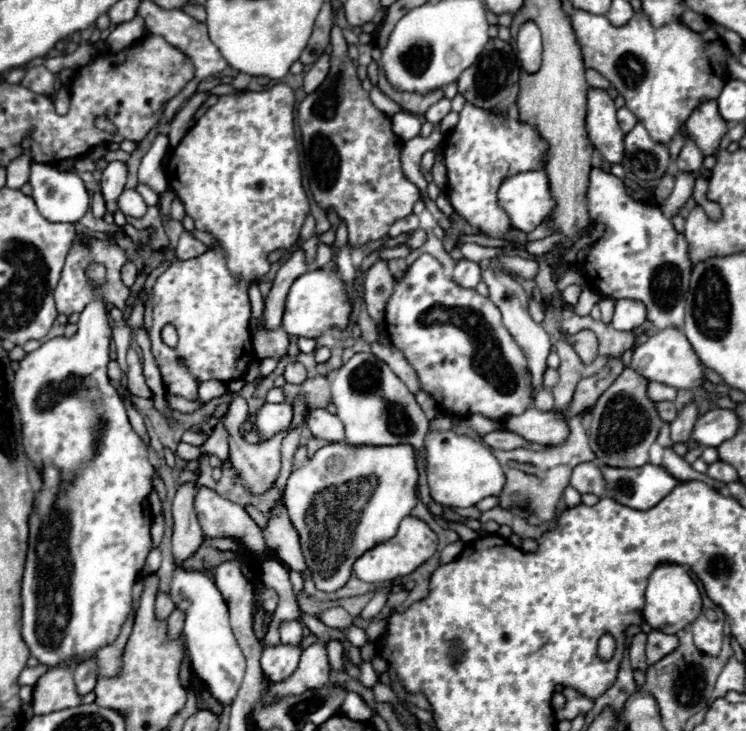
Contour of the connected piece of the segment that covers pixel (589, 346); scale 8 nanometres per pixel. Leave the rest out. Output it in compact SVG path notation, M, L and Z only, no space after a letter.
M582 330L578 334L572 334L570 336L570 344L574 346L574 350L578 352L580 360L586 366L590 366L596 360L596 356L598 356L598 338L596 338L594 332Z

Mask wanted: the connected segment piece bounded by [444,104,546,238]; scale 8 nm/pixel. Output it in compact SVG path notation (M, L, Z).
M466 104L460 112L458 126L444 140L444 158L448 168L446 196L454 210L472 226L488 236L502 238L510 228L506 212L498 206L496 190L500 182L516 172L538 170L546 154L546 142L536 134L530 124L522 124L516 116L494 116L488 110L480 110Z

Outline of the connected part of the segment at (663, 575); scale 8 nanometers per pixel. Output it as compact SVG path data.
M660 564L652 572L652 576L648 580L648 588L646 588L644 618L654 630L676 634L676 632L684 630L686 626L690 626L700 616L700 610L702 610L702 598L700 598L698 586L690 578L690 574L686 570L682 570L682 566Z

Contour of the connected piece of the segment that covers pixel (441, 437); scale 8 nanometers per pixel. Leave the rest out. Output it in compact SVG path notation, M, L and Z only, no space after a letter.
M430 430L424 440L428 490L434 502L448 508L476 506L486 496L498 496L504 486L504 472L492 450L480 440L450 430Z

